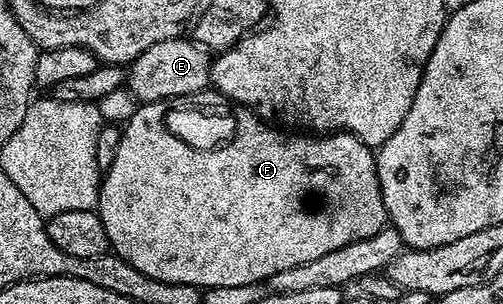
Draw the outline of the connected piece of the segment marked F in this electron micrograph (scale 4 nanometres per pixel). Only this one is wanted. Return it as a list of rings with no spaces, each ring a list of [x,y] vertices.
[[[145,102],[136,105],[135,115],[122,127],[121,144],[117,144],[117,156],[113,156],[113,164],[102,175],[99,184],[99,204],[97,213],[101,224],[105,224],[107,245],[119,257],[124,258],[137,272],[145,272],[153,280],[161,280],[169,284],[189,284],[206,288],[232,284],[266,283],[277,272],[285,268],[294,268],[297,264],[305,264],[309,260],[318,260],[325,252],[333,252],[333,248],[345,248],[345,244],[353,244],[357,240],[365,240],[388,225],[387,209],[381,196],[379,177],[377,176],[377,154],[372,147],[366,146],[357,136],[346,132],[331,132],[326,136],[312,136],[307,132],[288,132],[276,128],[263,119],[258,118],[252,110],[242,108],[234,111],[235,134],[221,146],[213,150],[198,150],[190,147],[167,131],[164,118],[168,107],[161,102]]]

